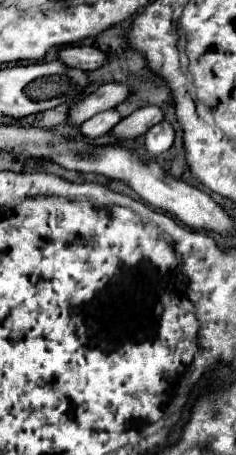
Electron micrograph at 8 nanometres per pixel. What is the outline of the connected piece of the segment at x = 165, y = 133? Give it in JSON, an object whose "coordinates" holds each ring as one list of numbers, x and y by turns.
{"coordinates":[[159,122,145,134,145,150,151,156,159,156,161,152,171,148,173,138,175,138,175,132,173,132,171,124,169,122]]}

